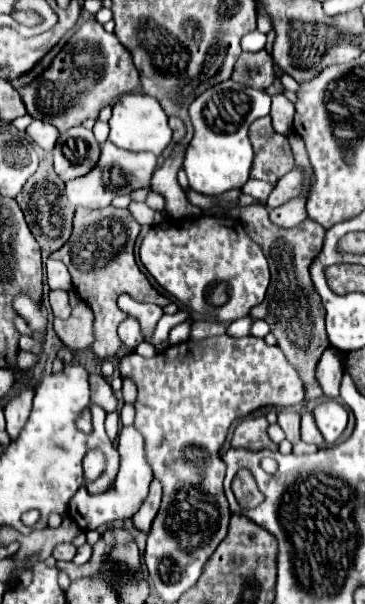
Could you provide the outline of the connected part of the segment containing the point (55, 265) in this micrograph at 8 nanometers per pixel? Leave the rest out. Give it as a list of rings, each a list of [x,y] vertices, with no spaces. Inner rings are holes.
[[[48,260],[46,262],[46,270],[48,270],[48,286],[50,290],[70,290],[72,288],[72,280],[68,274],[68,268],[64,266],[64,262],[58,260]]]

